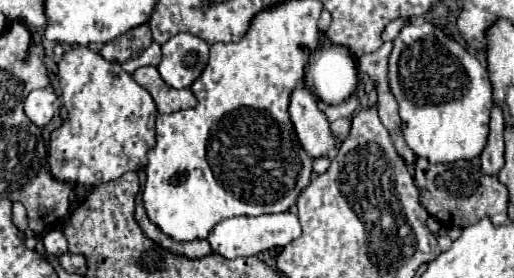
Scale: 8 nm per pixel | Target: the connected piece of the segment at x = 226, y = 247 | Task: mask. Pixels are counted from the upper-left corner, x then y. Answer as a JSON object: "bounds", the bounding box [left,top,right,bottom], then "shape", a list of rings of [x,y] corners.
{"bounds":[209,212,301,258],"shape":[[[281,212],[281,214],[263,214],[263,216],[235,216],[219,222],[213,232],[209,234],[209,244],[213,246],[213,252],[225,256],[225,258],[237,258],[237,256],[257,256],[263,250],[283,248],[291,240],[301,236],[301,224],[299,216],[293,212]]]}

